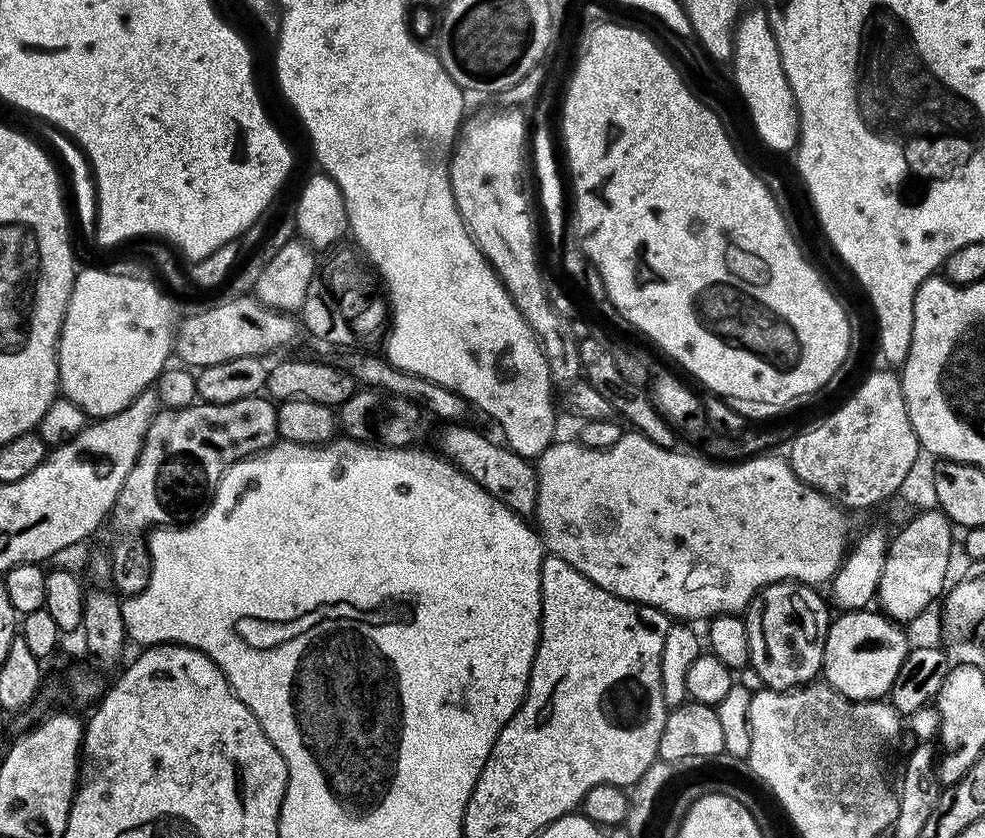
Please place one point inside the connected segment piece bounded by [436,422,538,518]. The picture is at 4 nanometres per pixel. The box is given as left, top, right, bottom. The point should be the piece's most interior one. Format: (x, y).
(511, 478)

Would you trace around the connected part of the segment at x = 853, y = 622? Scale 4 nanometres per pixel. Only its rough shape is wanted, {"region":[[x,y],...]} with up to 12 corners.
{"region":[[839,613],[822,676],[851,700],[887,697],[910,647],[883,613]]}

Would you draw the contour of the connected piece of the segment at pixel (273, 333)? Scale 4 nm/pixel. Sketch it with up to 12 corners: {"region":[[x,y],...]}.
{"region":[[255,295],[179,321],[174,352],[192,370],[290,347],[295,315]]}

